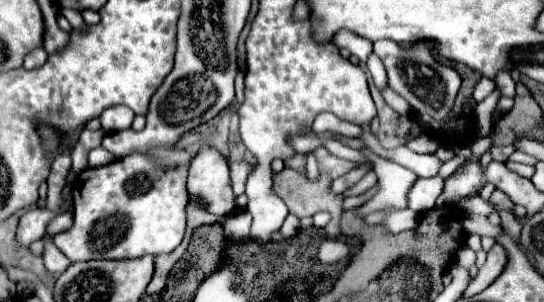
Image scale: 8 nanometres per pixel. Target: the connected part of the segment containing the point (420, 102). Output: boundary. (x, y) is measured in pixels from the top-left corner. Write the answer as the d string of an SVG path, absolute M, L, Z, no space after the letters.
M391 40L373 42L373 54L377 54L385 64L389 86L399 96L403 96L419 116L431 116L433 120L439 120L439 124L445 124L453 110L453 100L457 96L462 80L451 66L437 62L431 50L433 44L423 40L411 44L409 48L401 48L397 42Z

